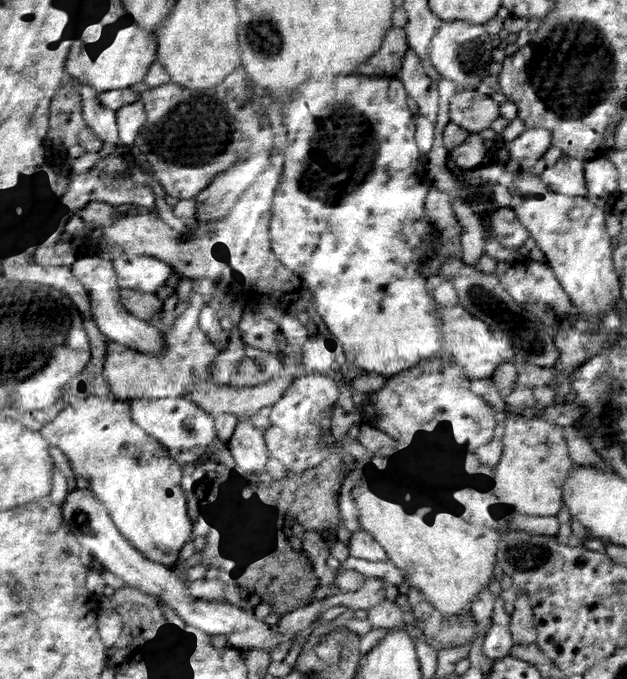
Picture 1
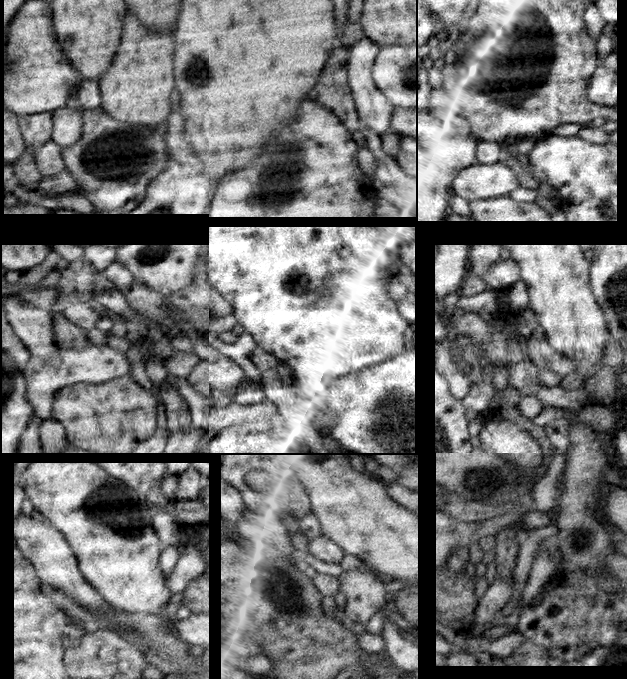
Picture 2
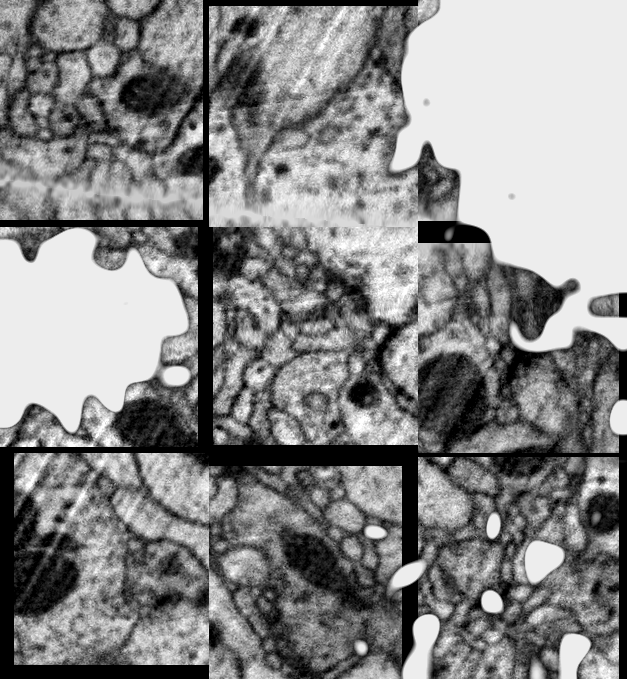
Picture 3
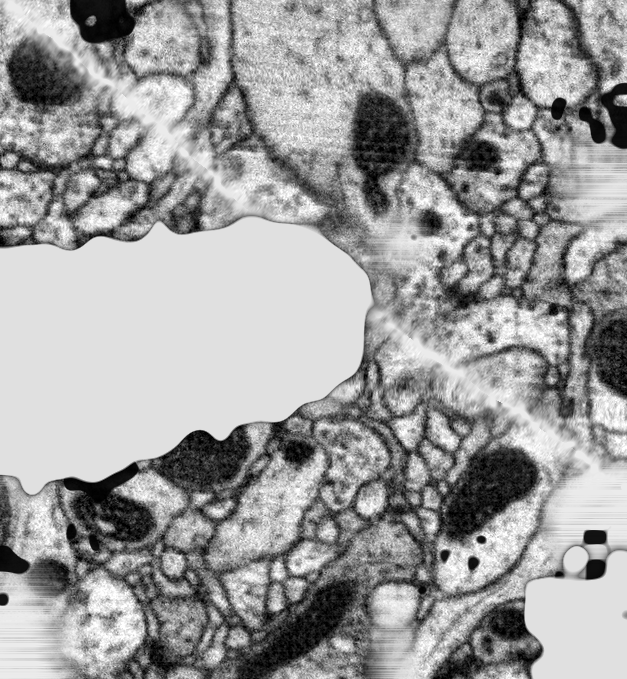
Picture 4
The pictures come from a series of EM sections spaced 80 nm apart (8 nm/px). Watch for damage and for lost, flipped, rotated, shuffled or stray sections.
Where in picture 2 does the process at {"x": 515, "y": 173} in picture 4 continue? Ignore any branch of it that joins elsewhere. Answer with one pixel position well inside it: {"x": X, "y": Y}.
{"x": 113, "y": 163}

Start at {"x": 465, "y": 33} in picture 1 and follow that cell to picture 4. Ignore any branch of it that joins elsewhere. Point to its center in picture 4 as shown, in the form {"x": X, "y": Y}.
{"x": 155, "y": 103}

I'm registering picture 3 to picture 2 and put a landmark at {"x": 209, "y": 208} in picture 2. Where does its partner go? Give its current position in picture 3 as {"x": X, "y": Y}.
{"x": 260, "y": 157}

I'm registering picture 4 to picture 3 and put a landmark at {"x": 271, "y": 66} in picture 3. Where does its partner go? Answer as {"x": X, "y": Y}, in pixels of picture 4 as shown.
{"x": 354, "y": 123}

